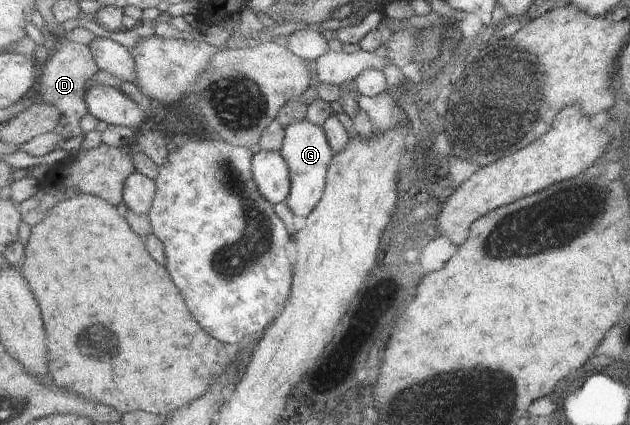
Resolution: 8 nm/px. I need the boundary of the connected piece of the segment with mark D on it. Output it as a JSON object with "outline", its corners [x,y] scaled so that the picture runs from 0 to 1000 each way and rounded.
{"outline":[[[103,94],[79,127],[76,148],[65,155],[62,193],[57,207],[65,221],[65,238],[94,254],[97,285],[87,306],[102,329],[130,318],[125,287],[140,266],[140,252],[133,235],[138,202],[160,165],[152,136],[146,127],[146,113]]]}

